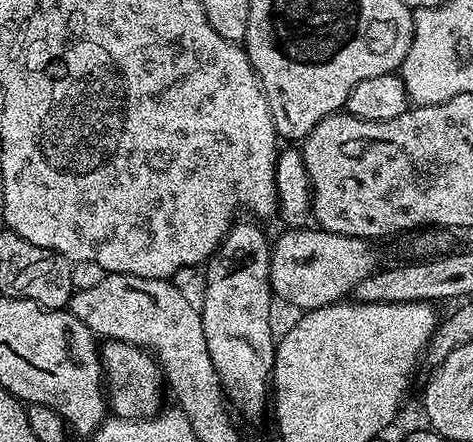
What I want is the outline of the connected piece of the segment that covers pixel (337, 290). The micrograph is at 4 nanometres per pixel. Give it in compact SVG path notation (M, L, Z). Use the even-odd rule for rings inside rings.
M313 225L285 229L282 232L282 235L278 239L274 238L271 243L273 252L269 284L273 286L276 298L291 301L291 305L299 305L302 313L342 302L352 294L359 281L363 281L372 271L378 270L379 262L377 263L377 255L373 252L374 244L368 239L323 231Z

